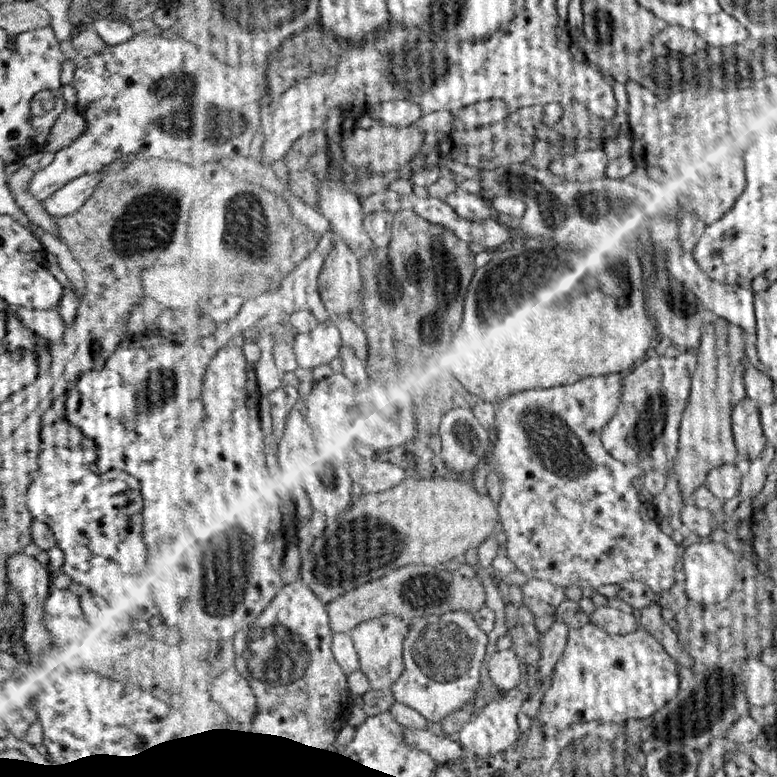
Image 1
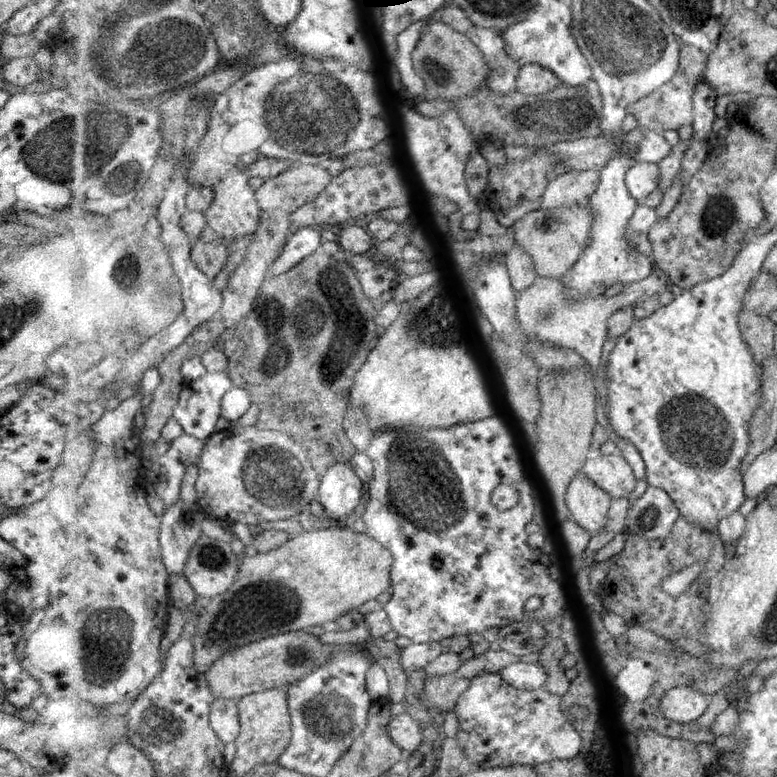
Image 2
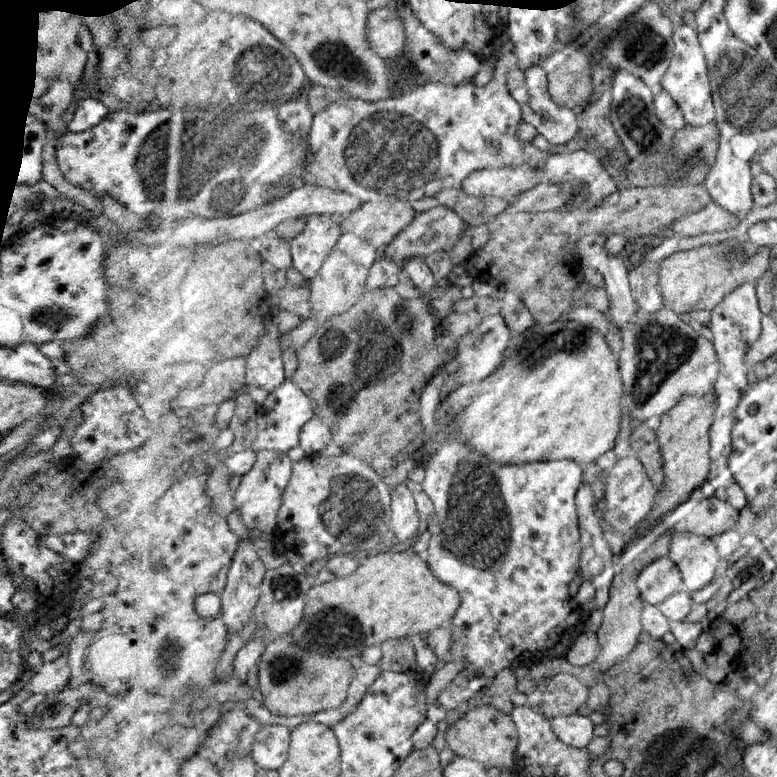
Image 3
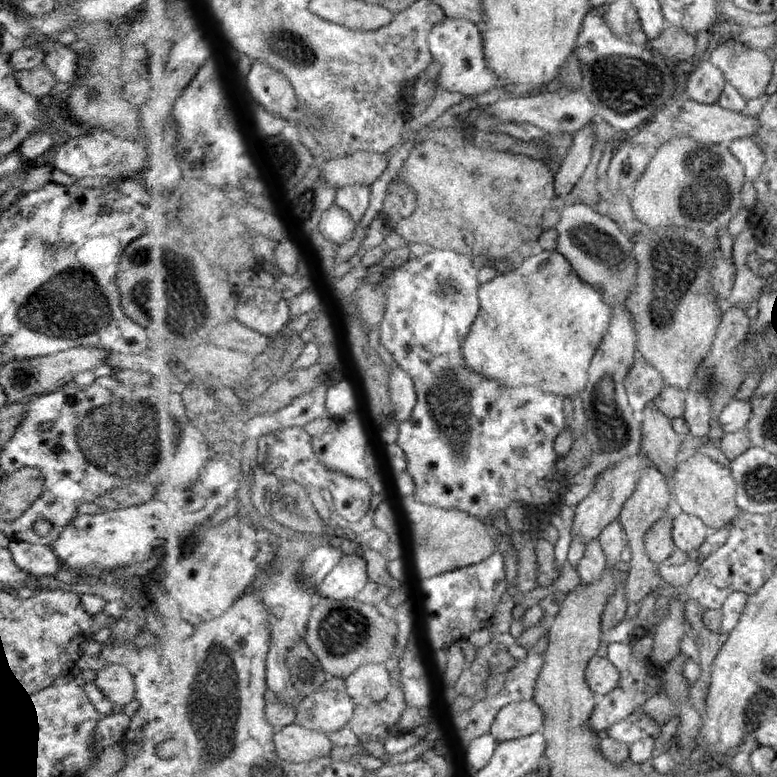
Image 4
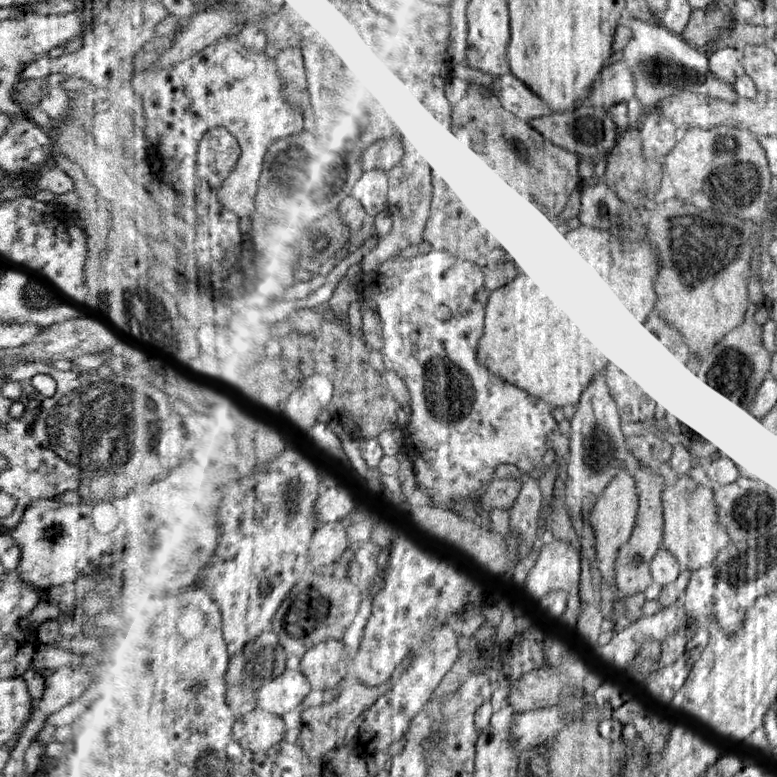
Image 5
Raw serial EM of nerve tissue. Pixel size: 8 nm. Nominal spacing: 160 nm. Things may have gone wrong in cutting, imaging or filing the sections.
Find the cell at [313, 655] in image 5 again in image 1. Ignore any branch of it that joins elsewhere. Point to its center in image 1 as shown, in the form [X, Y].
[381, 643]

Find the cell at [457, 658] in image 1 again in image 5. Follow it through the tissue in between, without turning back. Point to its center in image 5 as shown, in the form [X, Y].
[433, 570]

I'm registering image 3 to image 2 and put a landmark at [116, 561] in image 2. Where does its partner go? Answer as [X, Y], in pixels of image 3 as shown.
[186, 579]

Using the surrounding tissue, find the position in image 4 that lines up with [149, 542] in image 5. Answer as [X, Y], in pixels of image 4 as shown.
[181, 548]

